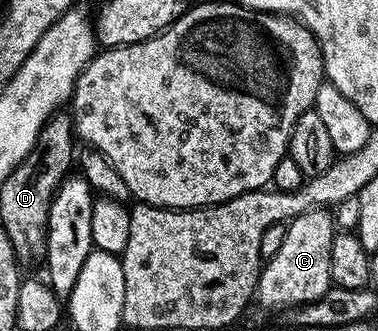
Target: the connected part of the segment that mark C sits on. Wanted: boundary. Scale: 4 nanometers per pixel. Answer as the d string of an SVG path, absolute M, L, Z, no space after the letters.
M313 207L289 219L286 228L277 254L263 263L260 281L256 283L254 302L264 310L287 311L307 302L316 302L333 285L332 248L336 235L333 215L323 207Z

